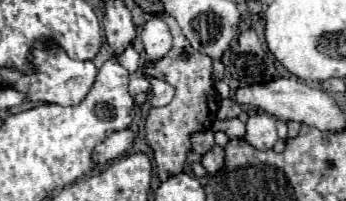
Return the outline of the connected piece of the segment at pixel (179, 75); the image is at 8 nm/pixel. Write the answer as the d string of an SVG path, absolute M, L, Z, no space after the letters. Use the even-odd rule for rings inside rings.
M164 16L164 20L170 26L170 32L174 36L172 50L166 58L158 60L154 66L148 66L148 74L162 78L164 82L172 84L176 94L174 100L168 106L162 108L150 108L146 118L146 142L154 150L154 160L158 166L160 180L168 180L174 174L180 174L186 166L186 158L192 150L190 136L196 132L206 132L212 128L218 112L218 92L214 88L212 80L212 60L204 54L198 54L190 42L186 42L186 36L182 34L178 22L174 22L172 16ZM182 54L188 54L188 58L182 58Z

